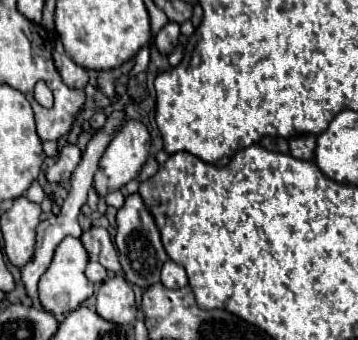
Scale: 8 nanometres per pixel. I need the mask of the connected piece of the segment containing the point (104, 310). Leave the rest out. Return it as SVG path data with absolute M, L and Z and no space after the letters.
M115 275L105 279L97 291L97 313L113 323L133 323L137 315L135 295L131 285Z

